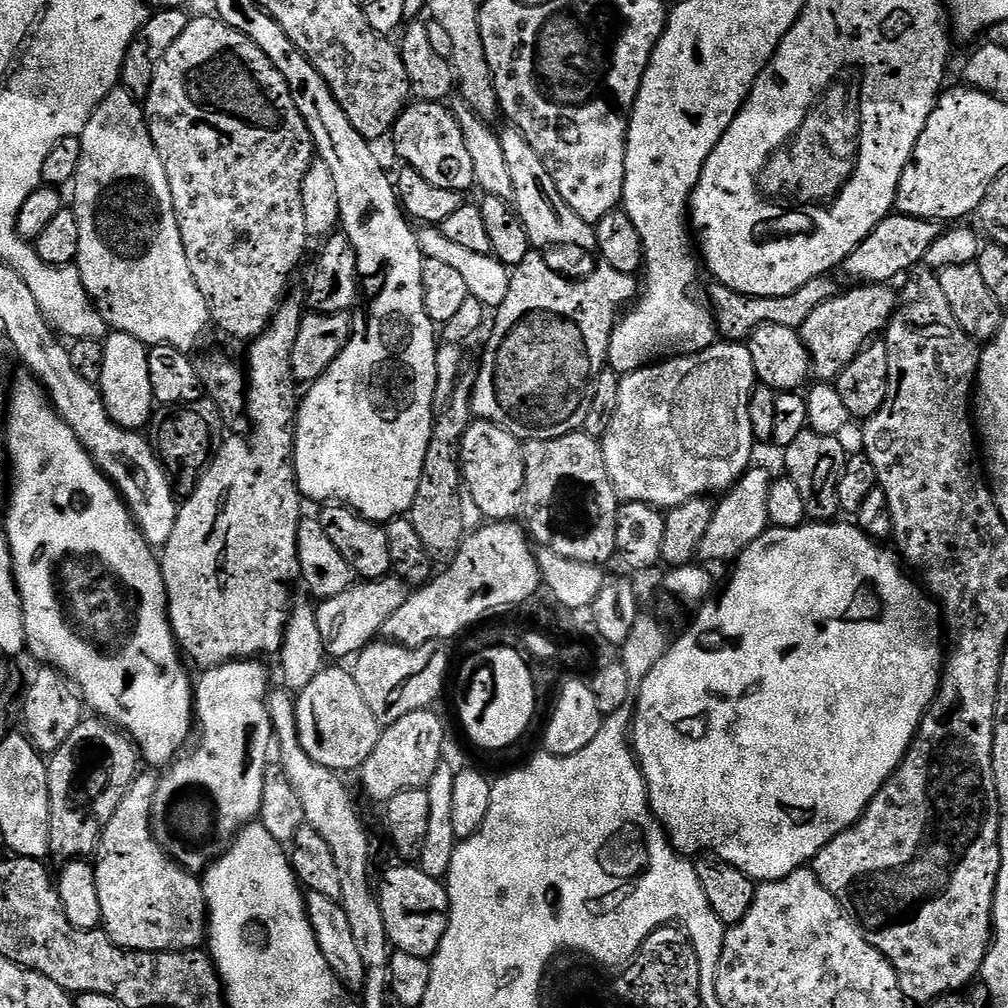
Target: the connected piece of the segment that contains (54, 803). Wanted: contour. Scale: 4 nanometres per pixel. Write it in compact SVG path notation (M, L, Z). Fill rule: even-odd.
M85 718L47 761L49 853L60 862L88 858L97 851L104 827L138 775L138 749L131 736L103 718Z

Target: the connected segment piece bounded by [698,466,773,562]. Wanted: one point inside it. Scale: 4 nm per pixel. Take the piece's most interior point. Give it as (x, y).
(739, 520)

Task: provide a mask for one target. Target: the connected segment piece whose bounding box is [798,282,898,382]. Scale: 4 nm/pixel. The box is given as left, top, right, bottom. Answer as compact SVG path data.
M861 283L839 296L830 298L818 306L810 318L798 329L804 340L810 361L810 372L817 381L832 382L850 362L863 350L864 345L877 334L883 333L892 321L898 307L897 289L888 284Z

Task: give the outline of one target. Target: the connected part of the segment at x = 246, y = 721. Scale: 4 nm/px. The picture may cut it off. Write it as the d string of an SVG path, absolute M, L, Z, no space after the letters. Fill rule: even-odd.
M256 658L228 660L199 673L200 680L198 676L194 684L194 720L200 741L159 773L152 803L152 836L187 872L203 873L231 846L244 826L259 817L262 782L270 763L268 747L271 749L274 744L268 709L268 668L260 663L264 662Z

